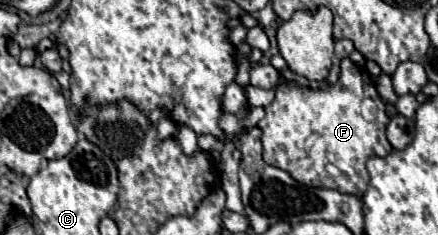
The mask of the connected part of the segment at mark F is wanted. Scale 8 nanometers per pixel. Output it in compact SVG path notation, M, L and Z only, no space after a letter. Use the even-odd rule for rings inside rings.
M349 58L341 62L337 84L329 86L327 90L283 84L277 88L275 100L265 108L265 112L265 118L259 122L259 128L263 130L263 160L269 166L289 172L305 186L331 188L361 198L369 184L365 162L371 156L383 158L393 150L385 136L385 128L389 124L385 102L375 94L373 80L365 68L353 64ZM365 96L371 96L377 104L377 118L373 122L363 120L359 112ZM311 134L319 134L323 138L323 146L319 150L309 144Z

